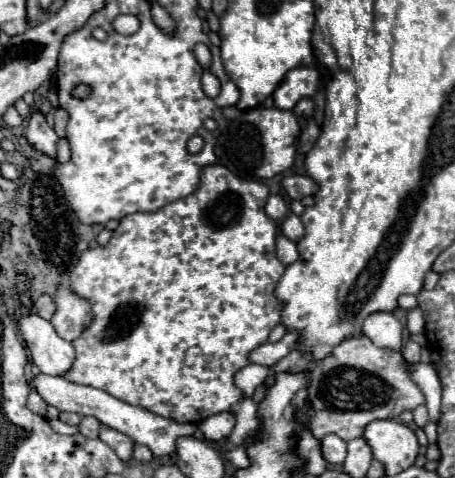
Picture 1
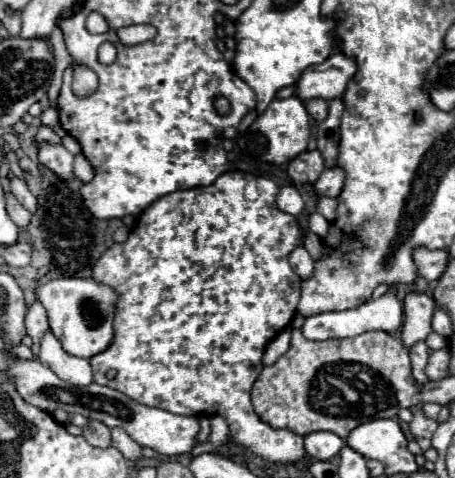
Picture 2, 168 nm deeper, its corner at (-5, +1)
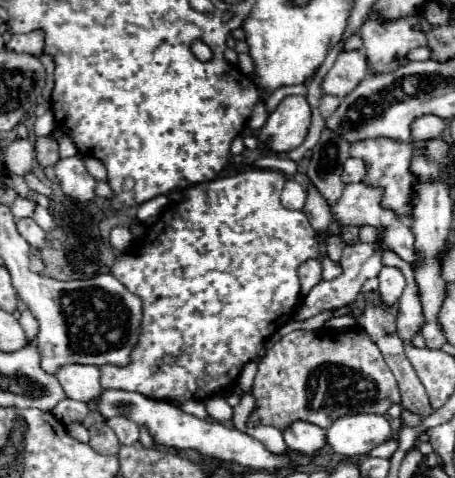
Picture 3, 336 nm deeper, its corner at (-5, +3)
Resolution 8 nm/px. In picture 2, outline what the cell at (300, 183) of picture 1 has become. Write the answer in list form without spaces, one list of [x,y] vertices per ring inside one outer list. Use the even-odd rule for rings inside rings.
[[[338,167],[324,169],[318,181],[312,185],[318,197],[336,197],[344,185],[344,173]]]

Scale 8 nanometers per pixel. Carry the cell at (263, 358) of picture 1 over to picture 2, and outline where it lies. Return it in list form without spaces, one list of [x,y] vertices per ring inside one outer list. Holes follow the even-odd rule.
[[[392,287],[384,297],[380,299],[370,299],[366,305],[358,307],[358,309],[350,309],[350,311],[338,311],[338,313],[320,313],[314,317],[308,317],[302,325],[302,335],[306,339],[318,339],[318,341],[326,341],[326,339],[334,339],[334,337],[356,337],[360,333],[366,331],[386,331],[386,333],[394,333],[402,327],[402,303],[396,297],[396,287]]]

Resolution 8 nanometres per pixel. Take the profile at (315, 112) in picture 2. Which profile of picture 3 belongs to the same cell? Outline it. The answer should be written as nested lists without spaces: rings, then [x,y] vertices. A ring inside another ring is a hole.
[[[324,95],[322,97],[322,101],[320,101],[320,113],[322,113],[322,117],[324,119],[328,119],[336,109],[338,109],[338,105],[342,103],[342,99],[340,97],[334,97],[334,95]]]

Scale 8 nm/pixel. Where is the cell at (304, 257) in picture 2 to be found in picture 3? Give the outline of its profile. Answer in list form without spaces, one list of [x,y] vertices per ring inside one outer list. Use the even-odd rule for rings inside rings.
[[[308,259],[306,263],[300,265],[298,269],[298,277],[300,277],[300,283],[302,283],[302,297],[308,295],[308,291],[322,281],[322,265],[318,259]]]

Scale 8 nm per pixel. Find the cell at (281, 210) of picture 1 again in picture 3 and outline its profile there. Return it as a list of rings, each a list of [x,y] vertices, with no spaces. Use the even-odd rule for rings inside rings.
[[[288,179],[280,197],[286,209],[302,209],[306,203],[306,189],[298,185],[294,179]]]

